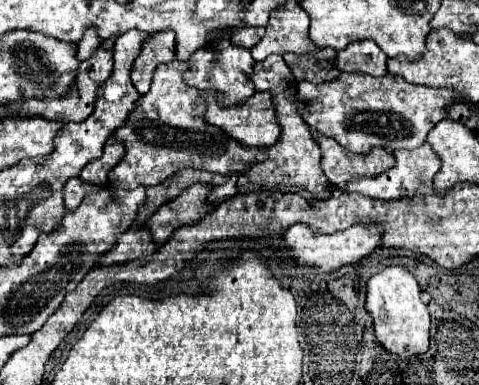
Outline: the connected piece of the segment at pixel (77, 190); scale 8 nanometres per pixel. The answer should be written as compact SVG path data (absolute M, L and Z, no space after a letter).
M78 177L68 179L66 185L64 185L64 205L66 205L66 209L74 211L74 207L78 207L78 203L82 201L82 197L84 197L86 193L94 191L94 189L98 189L98 187L94 187L94 185L84 185Z

